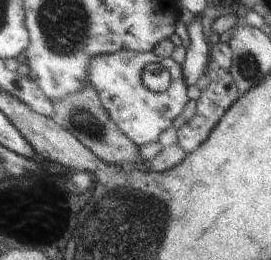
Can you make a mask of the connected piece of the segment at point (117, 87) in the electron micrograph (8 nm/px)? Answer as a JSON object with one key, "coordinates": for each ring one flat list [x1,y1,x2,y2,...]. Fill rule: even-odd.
{"coordinates":[[119,50,112,54,93,56,89,62,89,82,98,93,111,121,138,147,158,142,159,136,173,125,173,120,183,112,190,100,182,66,176,64,172,57,159,58,153,51,143,53],[149,64,161,64,163,68,167,68,171,84,165,92,151,92,144,87,143,70]]}

